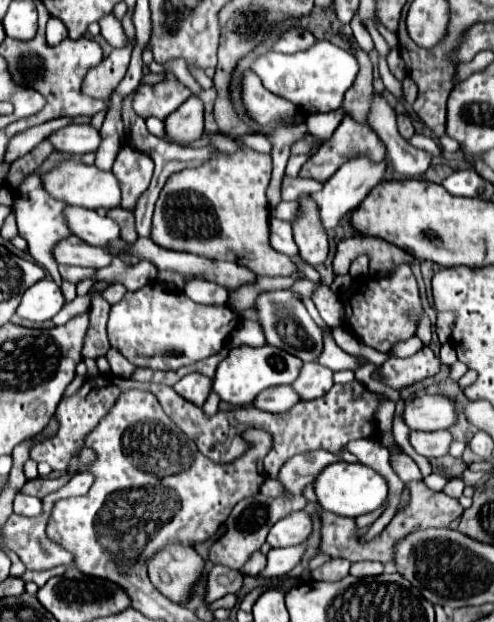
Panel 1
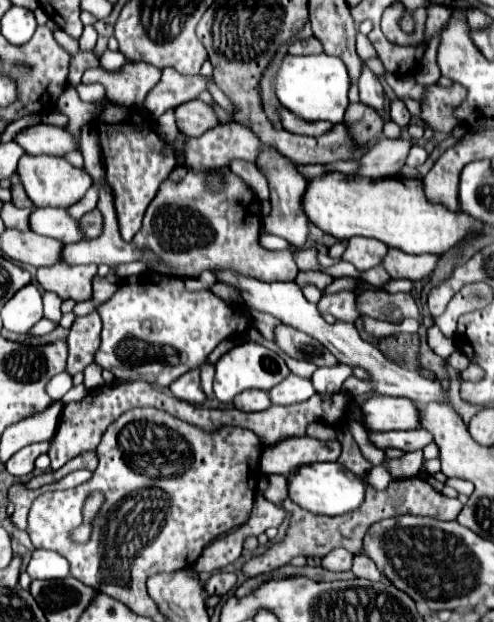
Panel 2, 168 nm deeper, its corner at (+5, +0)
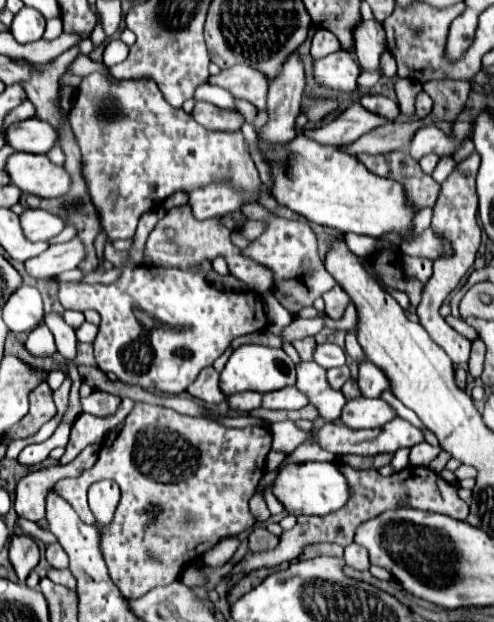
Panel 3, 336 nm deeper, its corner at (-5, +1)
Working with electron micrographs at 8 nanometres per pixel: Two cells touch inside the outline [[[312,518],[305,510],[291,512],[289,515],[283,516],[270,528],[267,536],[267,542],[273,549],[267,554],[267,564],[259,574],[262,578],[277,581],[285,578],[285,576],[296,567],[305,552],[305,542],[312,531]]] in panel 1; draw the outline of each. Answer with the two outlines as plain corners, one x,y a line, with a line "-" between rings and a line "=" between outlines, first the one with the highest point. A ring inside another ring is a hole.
305,510
291,512
283,516
270,528
267,542
273,548
292,547
305,544
312,531
312,518
=
298,544
292,547
271,549
267,554
266,567
259,575
272,581
284,579
303,559
305,548
305,544

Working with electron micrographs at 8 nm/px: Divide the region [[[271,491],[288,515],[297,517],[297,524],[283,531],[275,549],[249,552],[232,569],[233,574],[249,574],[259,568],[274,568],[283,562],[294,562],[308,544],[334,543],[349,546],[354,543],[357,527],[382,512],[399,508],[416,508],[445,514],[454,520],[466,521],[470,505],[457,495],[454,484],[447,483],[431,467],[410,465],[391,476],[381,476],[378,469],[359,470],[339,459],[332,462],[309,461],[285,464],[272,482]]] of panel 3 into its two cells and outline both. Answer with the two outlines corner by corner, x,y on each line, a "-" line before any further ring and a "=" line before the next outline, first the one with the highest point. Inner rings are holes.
339,459
334,461
338,470
344,474
350,490
350,498
346,506
324,516
302,515
297,517
297,524
290,530
283,531
275,549
266,551
249,552
232,569
233,574
249,574
259,568
274,568
283,562
294,562
299,553
308,544
334,543
339,546
349,546
354,543
357,527
367,520
379,516
382,512
397,510
399,508
416,508
429,512
445,514
454,520
466,521
470,505
457,495
454,484
447,483
431,467
410,465
403,470
398,470
391,476
381,476
378,469
359,470
348,466
=
309,461
285,464
272,482
271,491
281,502
288,515
324,516
346,506
350,498
350,490
344,474
338,470
335,463
327,461

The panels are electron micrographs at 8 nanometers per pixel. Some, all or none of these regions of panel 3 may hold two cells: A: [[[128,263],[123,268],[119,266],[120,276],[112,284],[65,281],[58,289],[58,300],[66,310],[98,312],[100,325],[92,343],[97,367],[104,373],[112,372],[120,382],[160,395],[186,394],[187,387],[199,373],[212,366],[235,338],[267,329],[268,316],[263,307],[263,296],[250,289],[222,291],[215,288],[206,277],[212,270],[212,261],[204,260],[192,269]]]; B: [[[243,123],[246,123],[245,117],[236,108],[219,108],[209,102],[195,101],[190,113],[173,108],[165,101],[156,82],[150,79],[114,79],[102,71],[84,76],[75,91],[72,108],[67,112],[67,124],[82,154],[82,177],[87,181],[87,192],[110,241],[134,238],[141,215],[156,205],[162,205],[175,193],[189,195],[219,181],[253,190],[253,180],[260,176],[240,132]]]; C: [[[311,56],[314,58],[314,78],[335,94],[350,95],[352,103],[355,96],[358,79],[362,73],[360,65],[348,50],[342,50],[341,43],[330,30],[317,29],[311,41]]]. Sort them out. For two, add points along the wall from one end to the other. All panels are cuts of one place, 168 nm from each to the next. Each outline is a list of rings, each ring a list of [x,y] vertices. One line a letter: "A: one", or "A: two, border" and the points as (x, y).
A: one
B: two, border (190, 112), (196, 121), (208, 129), (228, 131), (237, 129), (239, 131)
C: two, border (341, 49), (339, 48), (314, 60)

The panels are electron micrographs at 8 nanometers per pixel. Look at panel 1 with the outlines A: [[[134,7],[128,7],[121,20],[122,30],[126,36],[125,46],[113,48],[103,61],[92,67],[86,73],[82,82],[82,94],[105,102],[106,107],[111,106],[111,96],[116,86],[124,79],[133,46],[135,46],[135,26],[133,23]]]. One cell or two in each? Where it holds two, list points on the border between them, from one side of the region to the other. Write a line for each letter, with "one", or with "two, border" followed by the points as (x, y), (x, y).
A: one

